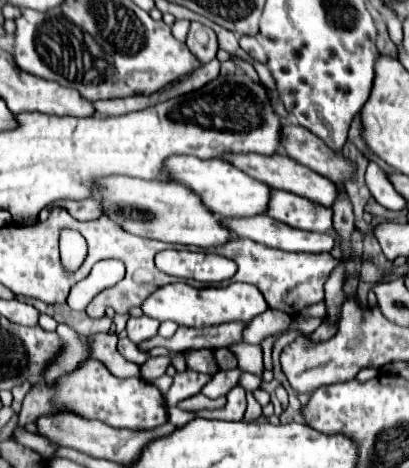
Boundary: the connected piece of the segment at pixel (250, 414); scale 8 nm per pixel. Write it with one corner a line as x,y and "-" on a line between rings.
247,391
247,411
245,411
245,421
257,421
261,417
261,405
255,401
251,391

